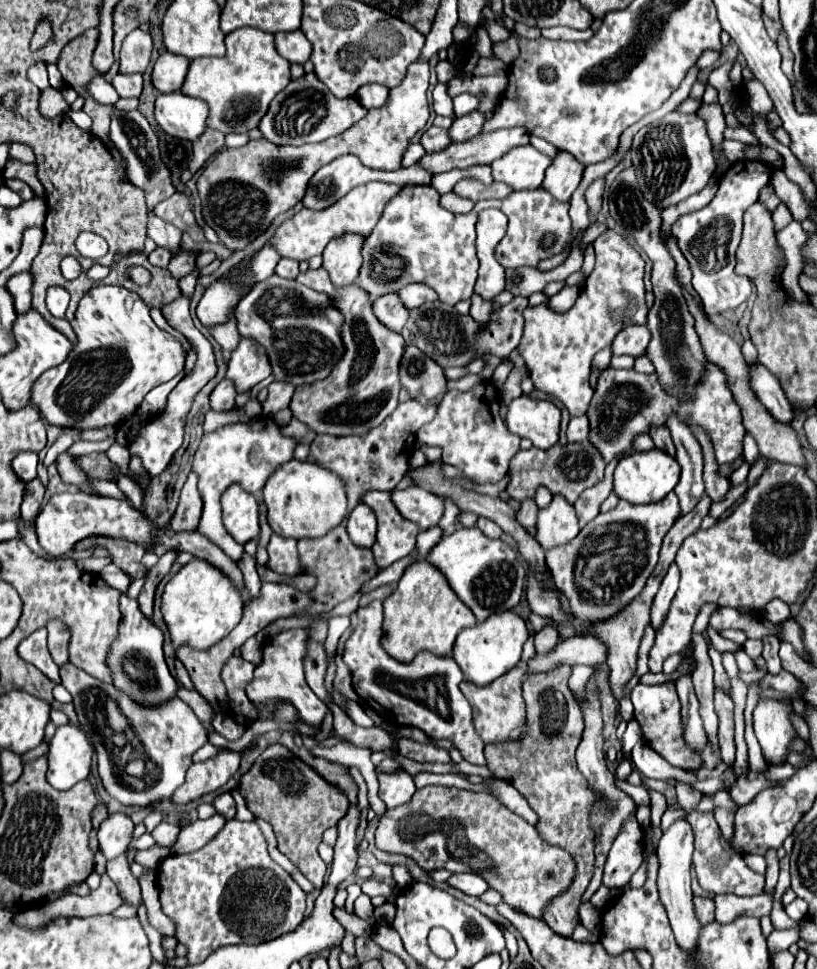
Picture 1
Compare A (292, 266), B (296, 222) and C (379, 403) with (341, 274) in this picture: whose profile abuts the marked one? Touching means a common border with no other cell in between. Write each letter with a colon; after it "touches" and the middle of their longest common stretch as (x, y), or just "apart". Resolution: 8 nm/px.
A: apart
B: touches (341, 235)
C: touches (335, 283)

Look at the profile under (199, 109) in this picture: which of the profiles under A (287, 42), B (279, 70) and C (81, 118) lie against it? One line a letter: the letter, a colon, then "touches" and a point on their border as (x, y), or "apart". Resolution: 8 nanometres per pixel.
A: apart
B: touches (200, 99)
C: apart

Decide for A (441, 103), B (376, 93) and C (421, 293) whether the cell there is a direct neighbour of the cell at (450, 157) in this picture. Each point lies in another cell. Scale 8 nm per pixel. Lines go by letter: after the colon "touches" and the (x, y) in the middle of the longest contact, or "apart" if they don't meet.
A: apart
B: apart
C: apart

